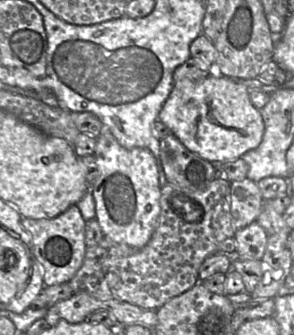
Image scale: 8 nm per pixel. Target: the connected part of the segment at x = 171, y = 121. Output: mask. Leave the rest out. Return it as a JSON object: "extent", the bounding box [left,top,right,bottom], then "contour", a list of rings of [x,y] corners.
{"extent":[157,73,265,165],"contour":[[[212,73],[197,81],[182,79],[175,82],[157,120],[166,125],[187,149],[215,165],[234,161],[247,151],[257,148],[265,129],[261,112],[252,104],[247,86],[240,79],[232,79],[218,73]]]}

